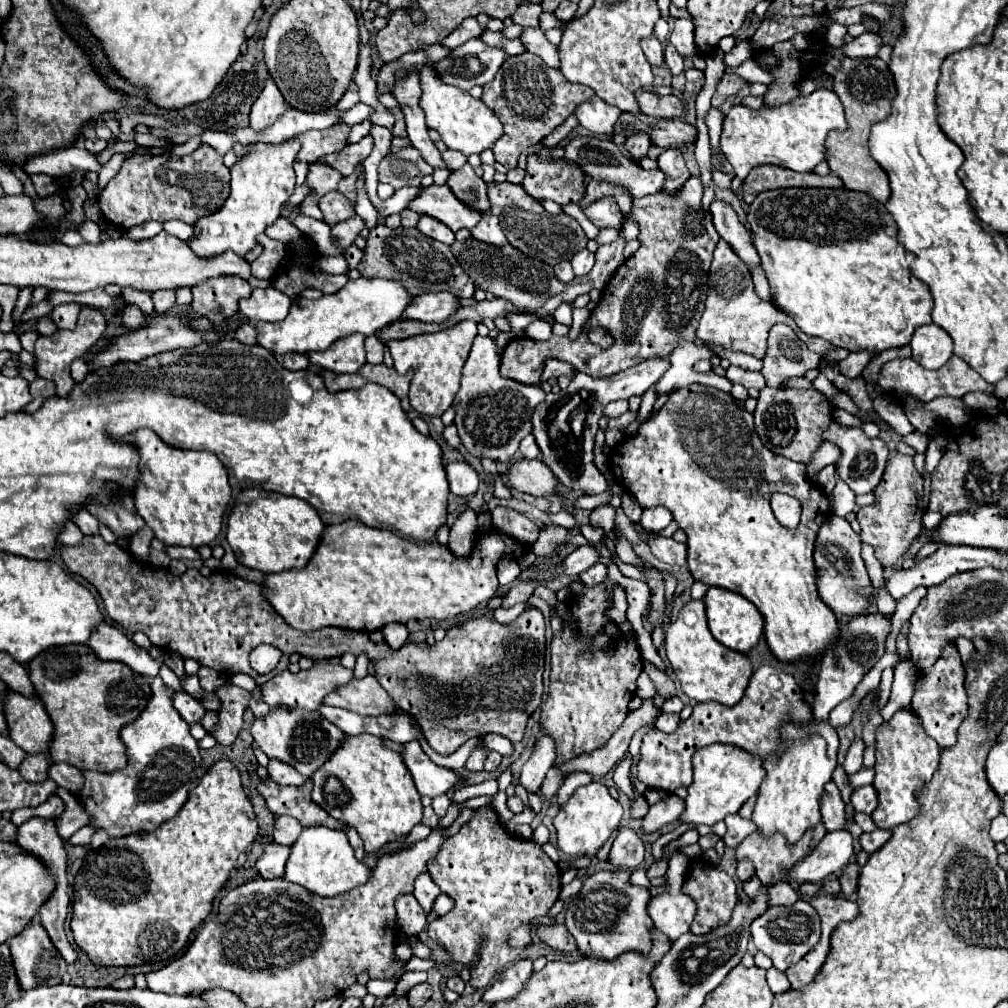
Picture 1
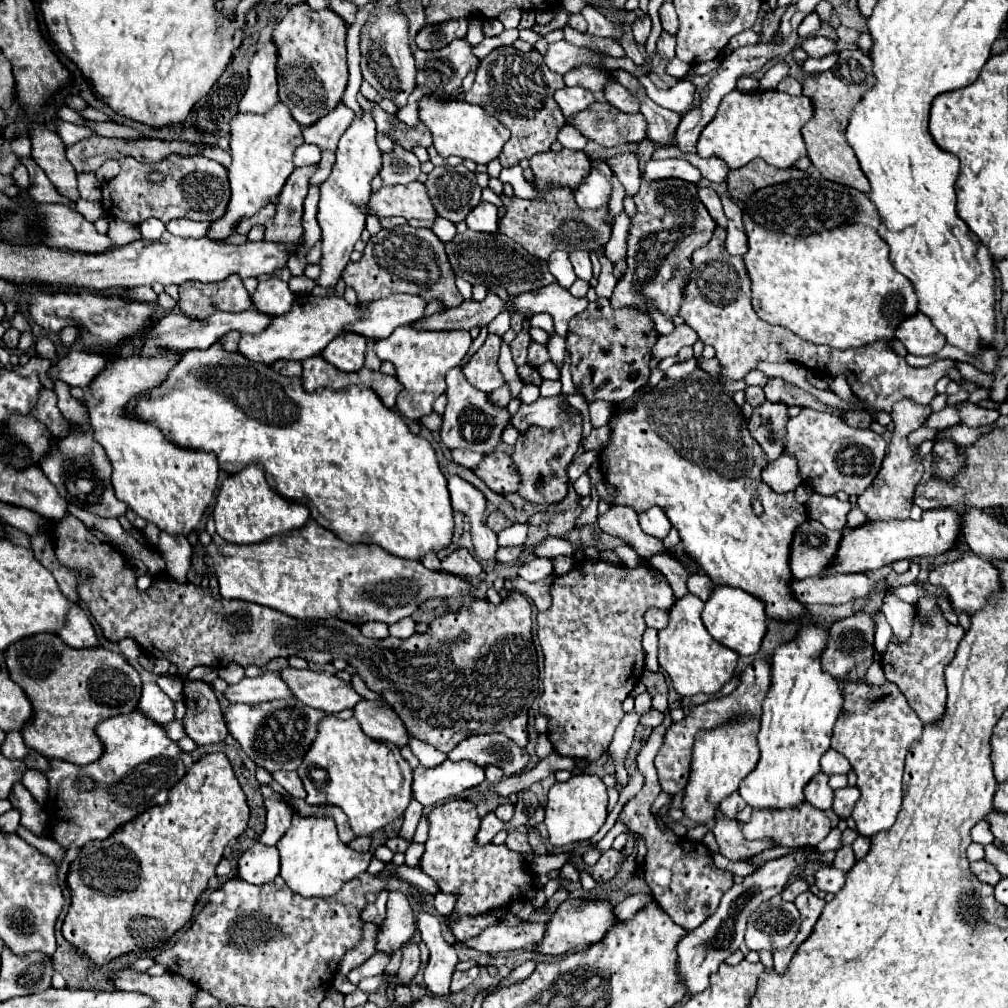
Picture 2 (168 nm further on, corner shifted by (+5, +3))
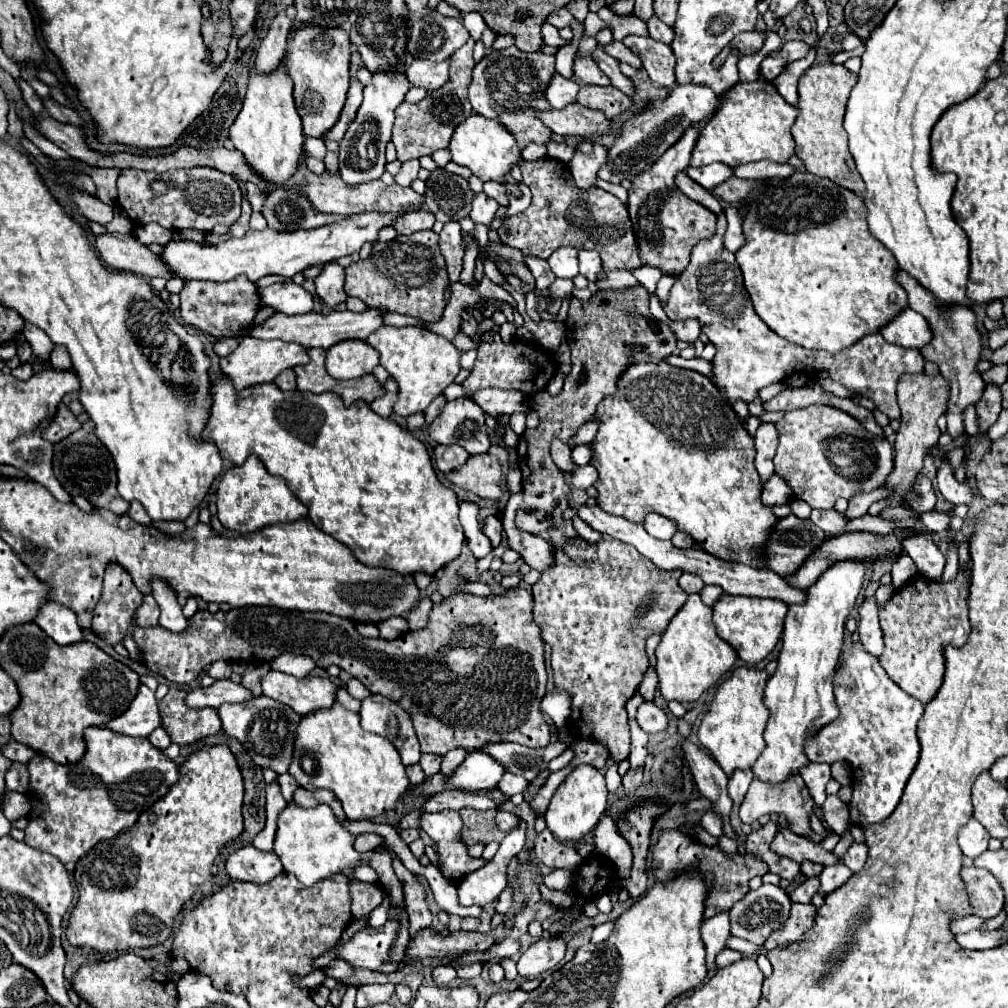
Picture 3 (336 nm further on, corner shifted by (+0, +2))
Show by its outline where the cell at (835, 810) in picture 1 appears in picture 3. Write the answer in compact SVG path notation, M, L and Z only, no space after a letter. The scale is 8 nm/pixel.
M807 764L807 768L803 768L801 772L801 778L805 780L813 800L817 806L821 806L827 798L825 794L825 784L831 780L831 770L829 770L829 764Z

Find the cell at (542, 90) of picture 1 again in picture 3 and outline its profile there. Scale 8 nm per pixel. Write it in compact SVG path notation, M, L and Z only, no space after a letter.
M511 46L505 50L491 50L473 70L473 82L469 86L469 100L475 114L499 120L517 140L519 148L527 144L547 144L551 130L537 118L539 112L551 108L545 100L545 88L555 74L555 56L541 52L527 54Z

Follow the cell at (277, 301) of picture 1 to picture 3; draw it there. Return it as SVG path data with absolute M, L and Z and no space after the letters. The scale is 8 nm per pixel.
M291 280L267 286L259 290L259 294L263 304L273 306L277 312L283 312L289 316L313 310L313 294L309 294L305 288L301 288Z

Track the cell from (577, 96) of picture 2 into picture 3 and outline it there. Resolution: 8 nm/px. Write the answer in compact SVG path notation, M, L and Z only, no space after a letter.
M555 74L551 86L547 86L545 96L553 108L565 108L567 104L575 102L577 92L579 92L579 84L575 80L567 80L561 74Z

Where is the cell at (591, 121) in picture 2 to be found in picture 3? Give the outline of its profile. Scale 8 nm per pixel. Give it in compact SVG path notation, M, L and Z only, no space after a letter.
M569 104L563 110L549 108L547 112L541 112L539 120L543 120L551 132L561 136L579 134L583 138L591 138L609 132L609 118L603 112L585 108L581 104Z

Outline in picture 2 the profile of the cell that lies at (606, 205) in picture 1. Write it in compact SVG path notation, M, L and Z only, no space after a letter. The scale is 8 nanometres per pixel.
M592 161L592 171L590 175L582 181L582 185L576 189L576 203L578 207L592 209L596 207L606 207L612 195L610 179L612 179L612 169L604 161Z

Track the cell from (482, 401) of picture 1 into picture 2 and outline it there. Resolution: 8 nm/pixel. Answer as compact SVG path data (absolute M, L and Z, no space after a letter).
M462 365L454 367L446 375L446 395L448 395L448 405L444 411L444 423L440 429L440 437L448 449L470 449L478 451L482 455L488 455L496 451L498 443L502 441L504 429L510 425L510 413L508 407L498 407L488 399L488 393L478 391L468 383L468 379L462 373Z

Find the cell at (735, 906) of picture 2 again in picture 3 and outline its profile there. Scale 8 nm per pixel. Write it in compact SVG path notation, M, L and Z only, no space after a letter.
M719 912L711 920L705 920L701 926L701 934L703 934L705 948L707 948L707 968L713 970L715 968L715 962L713 962L715 954L725 948L725 942L731 936L729 912Z

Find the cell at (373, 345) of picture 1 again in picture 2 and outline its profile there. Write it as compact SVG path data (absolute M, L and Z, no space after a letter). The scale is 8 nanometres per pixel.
M368 339L368 351L366 351L366 363L364 363L364 365L366 365L368 369L372 369L372 371L378 371L382 361L374 355L374 349L372 349L374 343L376 343L376 339Z

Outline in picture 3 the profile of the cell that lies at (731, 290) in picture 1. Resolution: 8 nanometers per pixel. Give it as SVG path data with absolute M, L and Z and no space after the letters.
M725 214L717 216L717 232L707 240L699 240L691 252L689 266L679 274L677 282L669 290L669 298L663 306L669 320L699 318L703 332L709 336L717 354L713 358L715 382L727 396L727 402L743 400L753 402L759 396L759 390L783 382L791 372L805 372L809 378L831 378L845 384L849 390L859 392L861 396L871 398L877 408L887 414L891 420L899 418L899 406L895 396L897 378L901 374L923 372L923 356L919 350L903 348L883 340L879 332L863 336L851 348L841 350L839 356L833 356L823 350L807 350L785 338L777 336L753 310L753 304L743 288L741 268L735 260L735 254L723 248L723 234L727 230Z

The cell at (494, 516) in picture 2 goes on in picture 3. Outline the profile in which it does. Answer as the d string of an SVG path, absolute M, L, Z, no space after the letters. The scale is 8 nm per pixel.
M487 516L485 524L483 524L483 534L491 540L493 548L497 548L501 544L501 532L503 532L501 520L497 516Z

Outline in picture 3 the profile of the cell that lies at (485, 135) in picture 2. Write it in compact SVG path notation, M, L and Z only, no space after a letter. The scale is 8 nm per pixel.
M471 114L463 124L457 126L449 150L453 154L455 164L467 166L483 182L493 180L505 184L513 164L521 160L521 150L517 146L517 140L511 136L511 132L503 124L499 124L499 120L489 120L479 114Z

